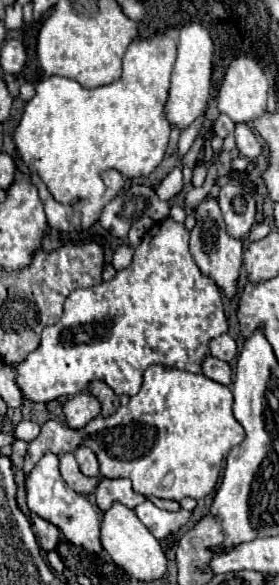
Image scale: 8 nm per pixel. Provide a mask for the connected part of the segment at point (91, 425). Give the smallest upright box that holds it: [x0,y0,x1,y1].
[24,364,244,502]

